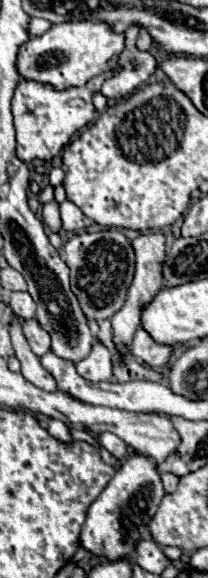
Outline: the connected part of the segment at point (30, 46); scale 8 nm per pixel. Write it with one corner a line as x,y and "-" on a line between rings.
62,22
54,24
46,34
26,40
20,46
16,68
22,80
36,80
40,84
52,84
56,90
84,86
100,72
112,70
118,62
118,54
124,50
124,34
114,34
106,22

